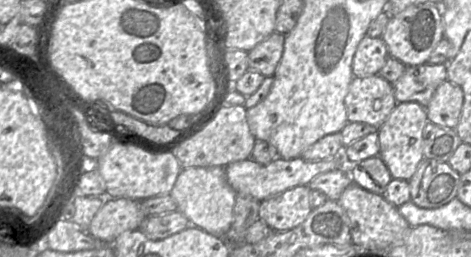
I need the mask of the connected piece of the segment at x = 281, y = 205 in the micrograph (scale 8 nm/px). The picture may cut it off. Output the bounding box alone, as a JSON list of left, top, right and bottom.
[259,186,312,232]

